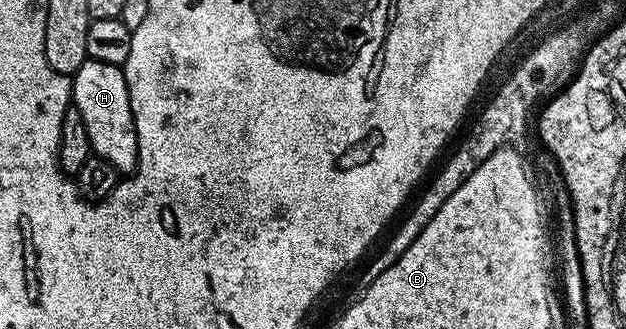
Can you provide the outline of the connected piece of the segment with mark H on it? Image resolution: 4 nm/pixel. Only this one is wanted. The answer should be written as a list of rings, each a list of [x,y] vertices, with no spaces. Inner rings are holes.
[[[88,58],[71,76],[71,103],[79,109],[93,154],[111,161],[118,173],[137,170],[139,137],[131,113],[128,78],[118,64]]]

